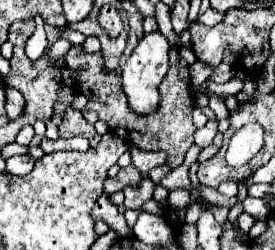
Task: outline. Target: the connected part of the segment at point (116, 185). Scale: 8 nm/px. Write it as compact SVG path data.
M127 166L123 170L119 170L119 174L115 178L109 178L105 184L105 192L113 194L117 190L123 190L125 186L139 186L141 184L141 172L133 166Z

